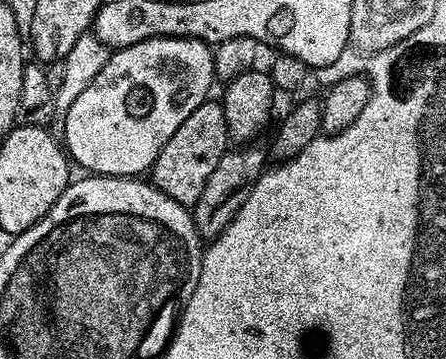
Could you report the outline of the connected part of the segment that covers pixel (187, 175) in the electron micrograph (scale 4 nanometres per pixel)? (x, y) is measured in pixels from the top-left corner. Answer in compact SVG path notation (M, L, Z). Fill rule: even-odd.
M207 101L200 104L168 137L168 145L160 149L153 167L148 172L149 182L154 184L160 193L172 197L180 205L193 208L196 201L200 201L200 192L204 190L204 185L208 177L212 177L212 169L216 169L216 164L220 157L224 157L228 150L228 136L226 133L226 122L224 121L224 109L221 102Z

